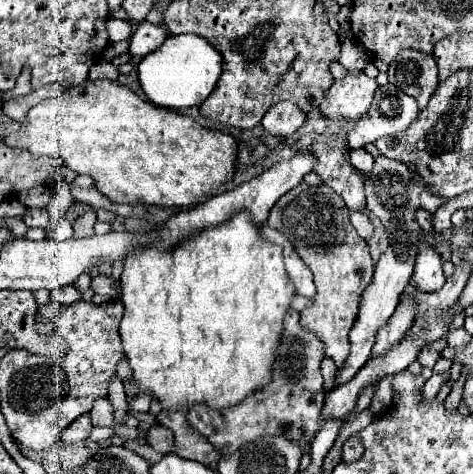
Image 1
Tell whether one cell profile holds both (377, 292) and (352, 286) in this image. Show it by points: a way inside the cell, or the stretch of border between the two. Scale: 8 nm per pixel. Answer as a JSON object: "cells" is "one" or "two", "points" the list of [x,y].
{"cells":"two","points":[[343,366],[350,354],[349,334],[358,318],[362,295],[368,288],[368,285],[372,284],[375,264]]}

